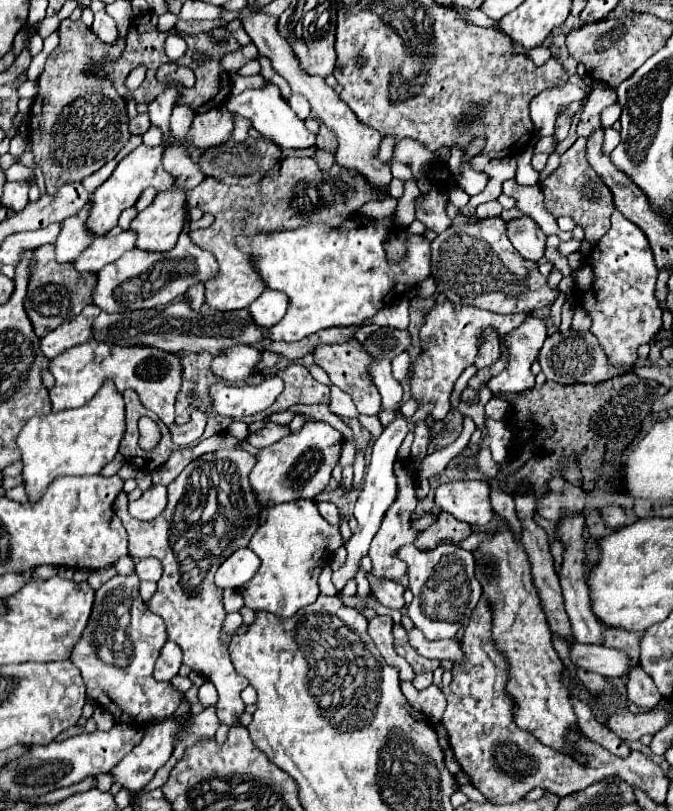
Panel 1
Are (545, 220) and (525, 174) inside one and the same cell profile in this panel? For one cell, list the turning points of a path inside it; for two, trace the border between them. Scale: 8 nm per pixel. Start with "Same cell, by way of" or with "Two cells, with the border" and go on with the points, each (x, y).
Two cells, with the border (514, 179), (517, 180), (523, 186), (539, 185)

